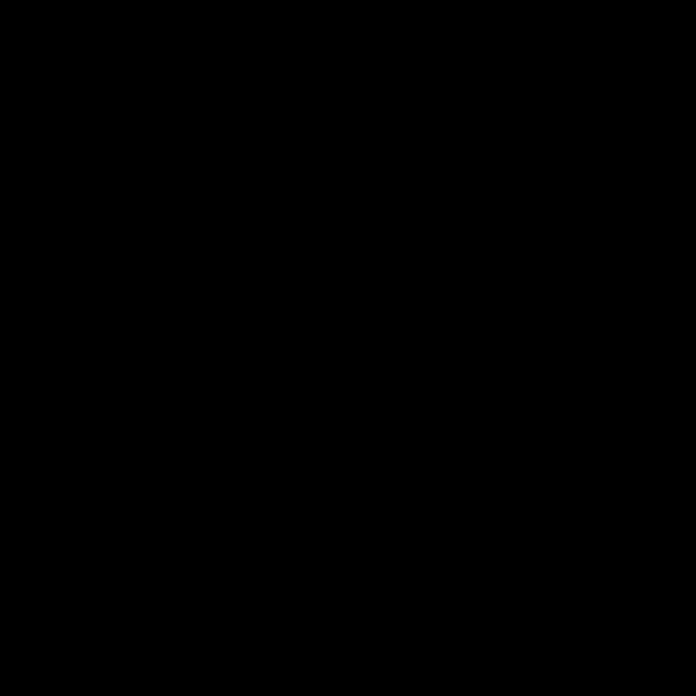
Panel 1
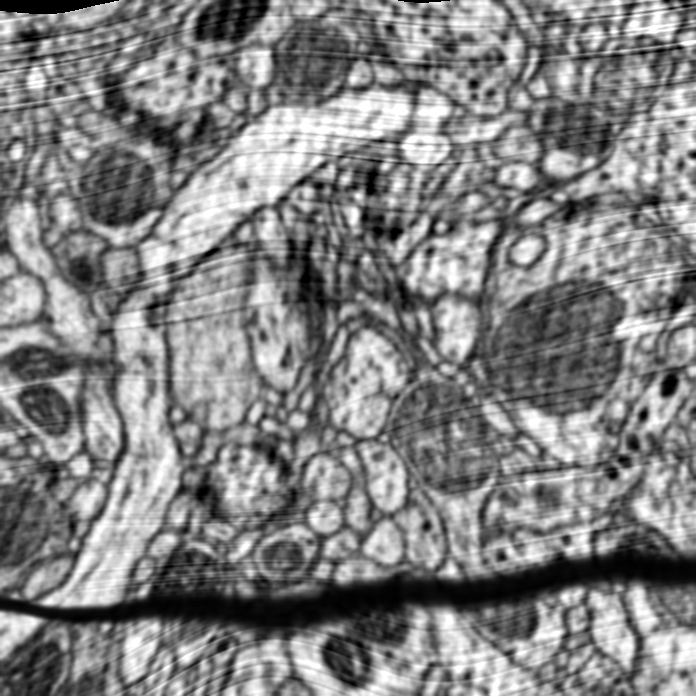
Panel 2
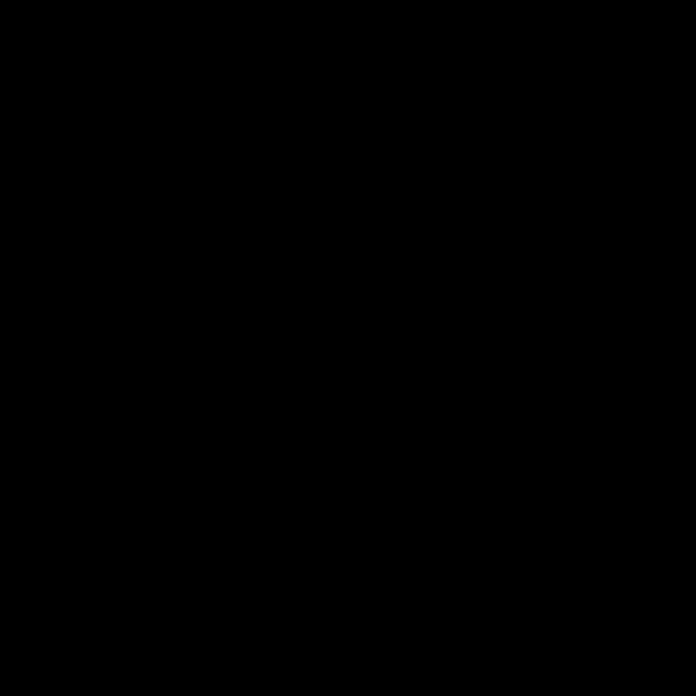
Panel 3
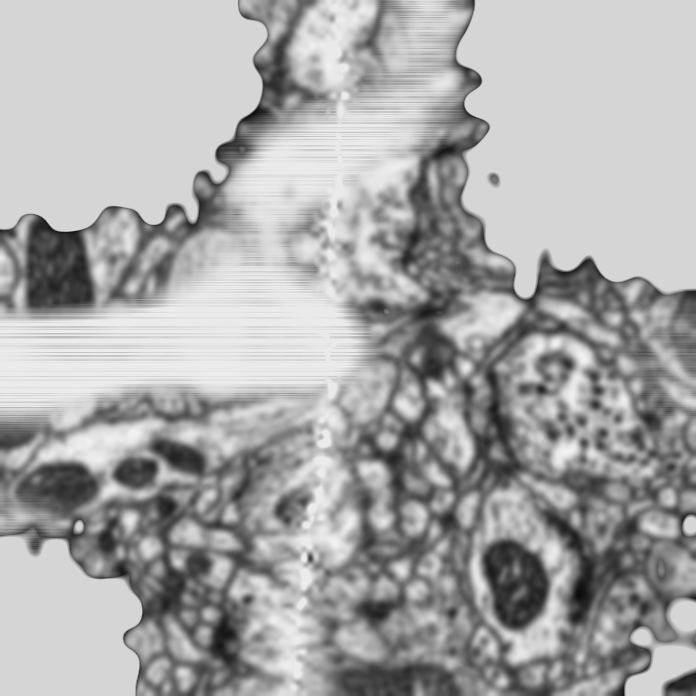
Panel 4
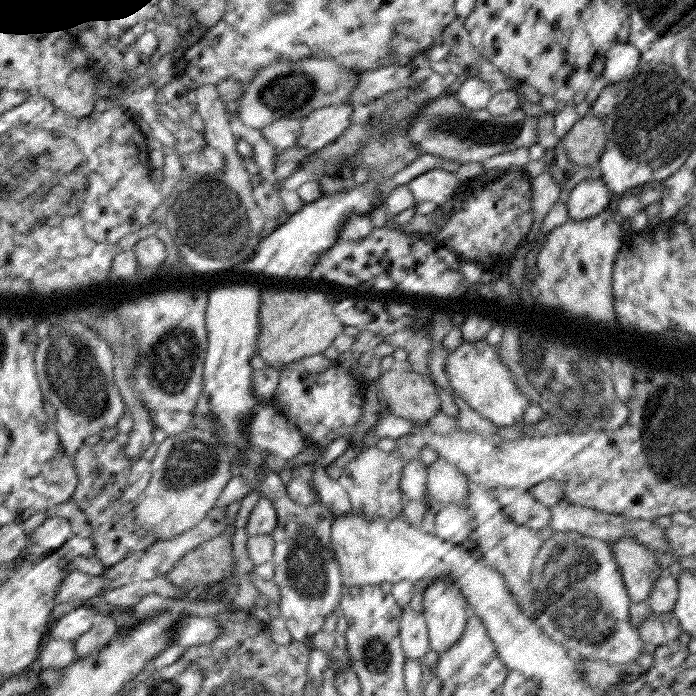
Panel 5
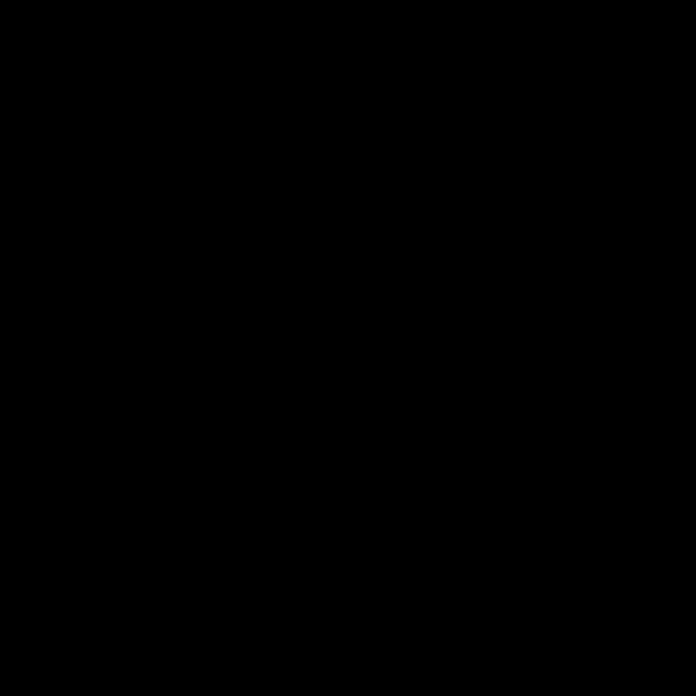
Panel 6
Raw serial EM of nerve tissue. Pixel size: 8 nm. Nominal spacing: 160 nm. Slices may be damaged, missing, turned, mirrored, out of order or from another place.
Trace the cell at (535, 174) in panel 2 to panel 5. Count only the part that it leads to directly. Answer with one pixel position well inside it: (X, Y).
(590, 198)

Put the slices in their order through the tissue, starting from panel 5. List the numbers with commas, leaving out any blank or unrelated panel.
5, 2, 4

